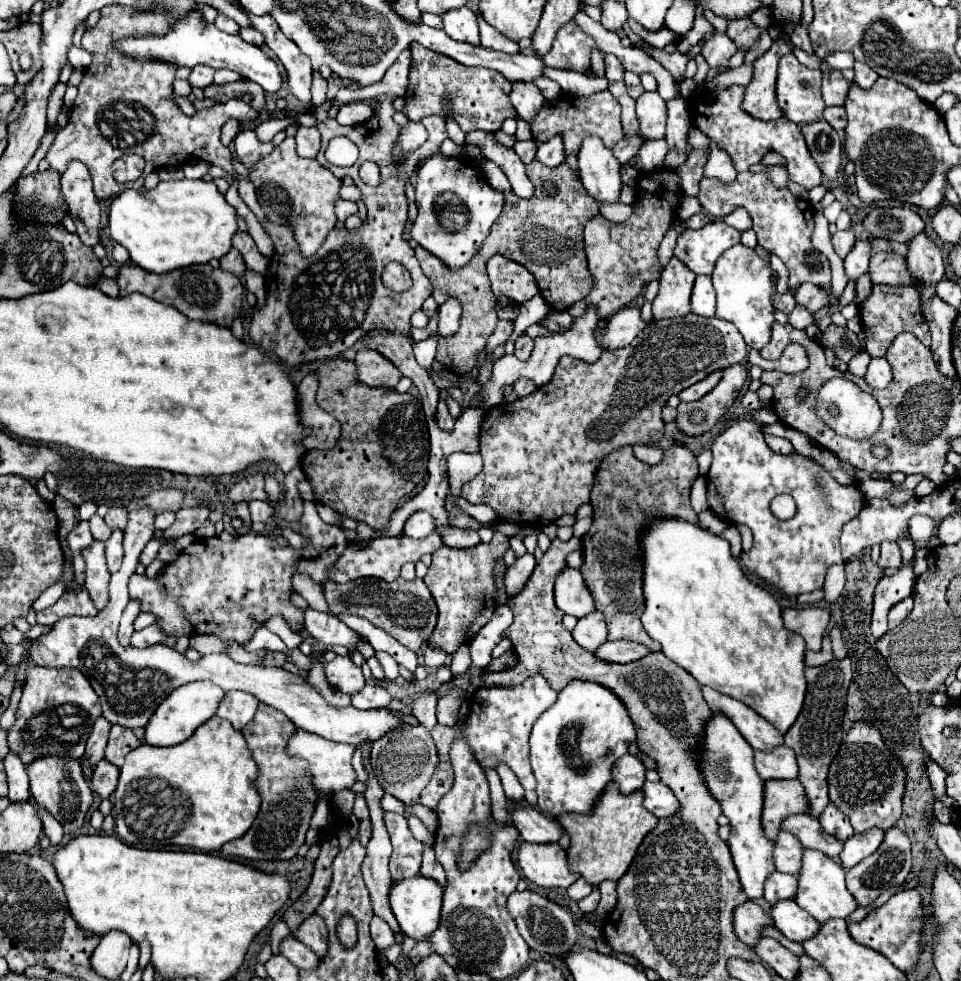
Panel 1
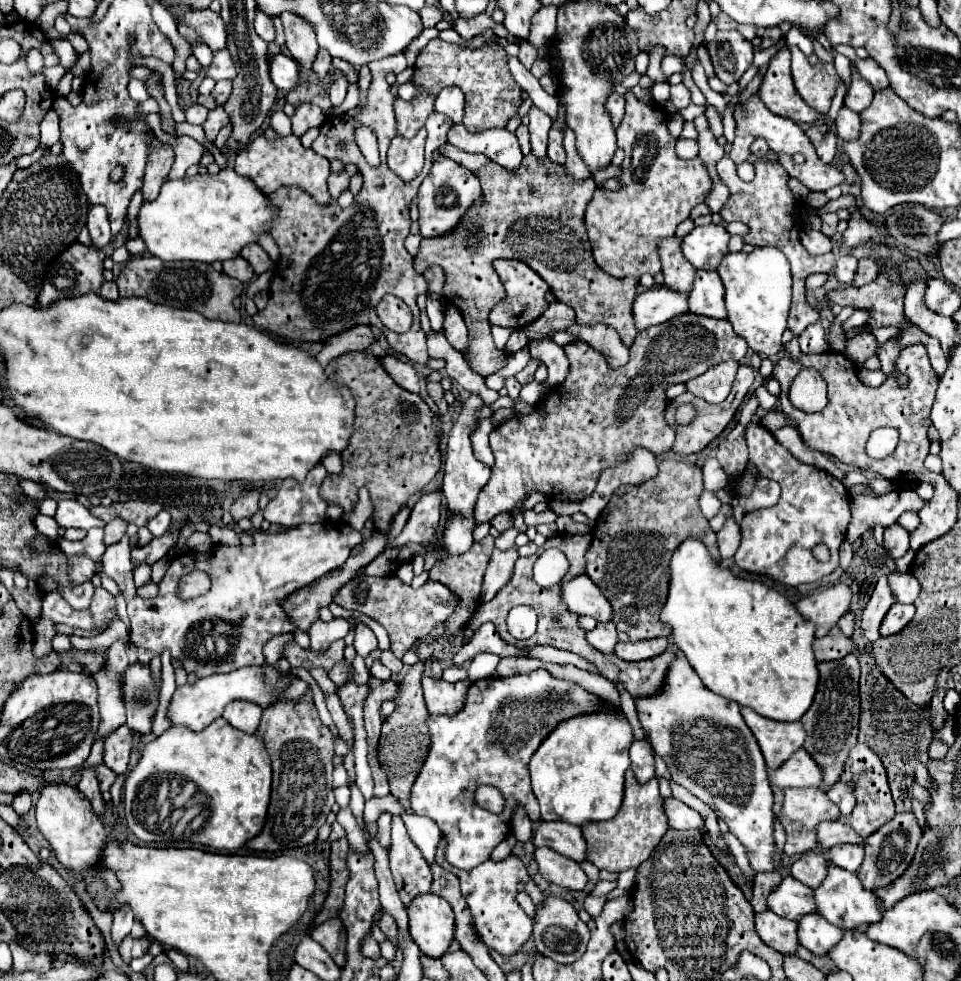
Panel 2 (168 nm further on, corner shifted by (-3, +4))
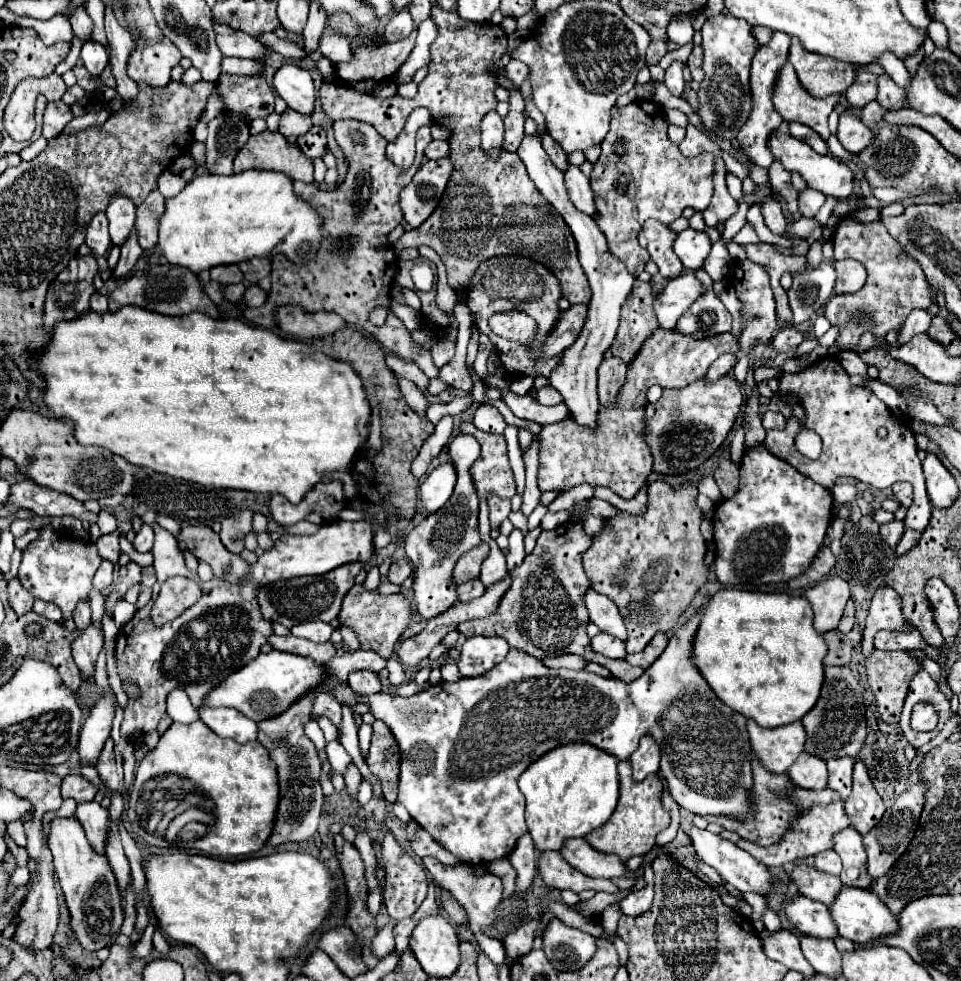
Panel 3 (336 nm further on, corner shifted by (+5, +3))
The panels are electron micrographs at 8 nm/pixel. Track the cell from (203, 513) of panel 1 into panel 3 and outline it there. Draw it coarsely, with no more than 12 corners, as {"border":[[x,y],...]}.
{"border":[[140,565],[120,567],[104,609],[114,613],[132,585],[140,583]]}

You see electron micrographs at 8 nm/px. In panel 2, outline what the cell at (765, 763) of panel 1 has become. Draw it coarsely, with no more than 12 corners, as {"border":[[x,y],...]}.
{"border":[[798,748],[768,768],[772,786],[820,786],[818,764]]}

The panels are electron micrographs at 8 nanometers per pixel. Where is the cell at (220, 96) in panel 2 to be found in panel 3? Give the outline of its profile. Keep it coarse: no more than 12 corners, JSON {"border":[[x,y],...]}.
{"border":[[216,91],[208,99],[200,121],[212,121],[222,111],[222,101]]}

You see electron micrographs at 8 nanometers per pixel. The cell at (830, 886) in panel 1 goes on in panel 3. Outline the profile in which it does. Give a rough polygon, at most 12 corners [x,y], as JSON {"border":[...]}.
{"border":[[844,885],[830,907],[858,945],[898,931],[898,917],[868,889]]}

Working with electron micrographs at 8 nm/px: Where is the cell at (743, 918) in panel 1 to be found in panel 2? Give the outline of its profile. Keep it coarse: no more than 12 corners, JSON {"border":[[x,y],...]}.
{"border":[[764,910],[758,936],[780,954],[796,952],[796,922]]}

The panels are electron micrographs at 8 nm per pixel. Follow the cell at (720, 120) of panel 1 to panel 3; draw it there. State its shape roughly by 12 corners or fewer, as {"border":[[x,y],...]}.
{"border":[[780,131],[770,149],[786,171],[836,199],[854,189],[850,167]]}

